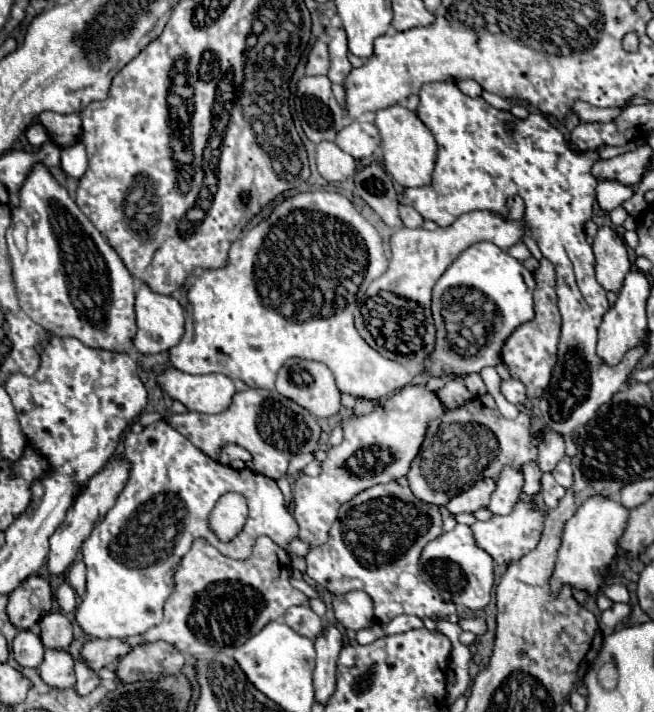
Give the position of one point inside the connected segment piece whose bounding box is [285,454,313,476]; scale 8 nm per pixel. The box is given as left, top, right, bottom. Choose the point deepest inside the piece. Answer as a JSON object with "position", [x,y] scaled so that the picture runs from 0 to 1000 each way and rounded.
{"position":[456,652]}

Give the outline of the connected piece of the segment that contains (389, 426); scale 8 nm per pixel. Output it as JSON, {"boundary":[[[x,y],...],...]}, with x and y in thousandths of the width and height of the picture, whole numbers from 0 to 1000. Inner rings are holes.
{"boundary":[[[635,539],[619,542],[616,548],[586,562],[564,584],[528,590],[524,621],[515,629],[503,629],[500,646],[491,652],[491,666],[485,671],[454,671],[454,711],[448,691],[448,725],[460,742],[457,756],[472,767],[500,761],[500,750],[515,730],[515,716],[521,708],[564,683],[601,677],[613,669],[622,669],[625,654],[650,618],[653,596],[665,587],[674,587],[677,576],[680,573],[665,551],[653,548],[647,539]],[[586,604],[607,604],[607,610]]]}

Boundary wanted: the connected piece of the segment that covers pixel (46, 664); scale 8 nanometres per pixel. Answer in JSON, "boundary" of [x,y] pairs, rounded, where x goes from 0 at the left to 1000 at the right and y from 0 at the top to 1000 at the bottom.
{"boundary":[[[69,913],[66,933],[60,935],[63,952],[81,966],[112,966],[115,963],[115,927],[102,913]]]}

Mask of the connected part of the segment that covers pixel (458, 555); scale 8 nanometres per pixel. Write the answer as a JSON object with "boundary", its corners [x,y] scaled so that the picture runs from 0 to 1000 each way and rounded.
{"boundary":[[[699,736],[693,747],[674,750],[665,761],[656,761],[644,775],[641,798],[644,798],[644,815],[677,840],[720,857],[735,857],[748,848],[757,815],[754,784],[729,767],[717,739]]]}

